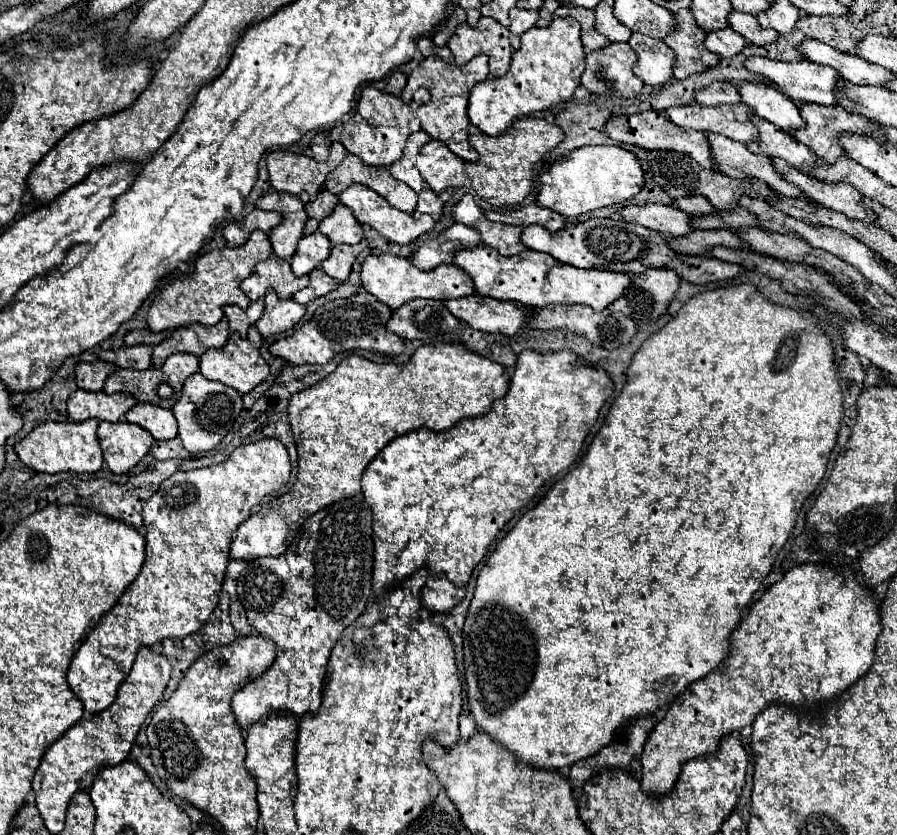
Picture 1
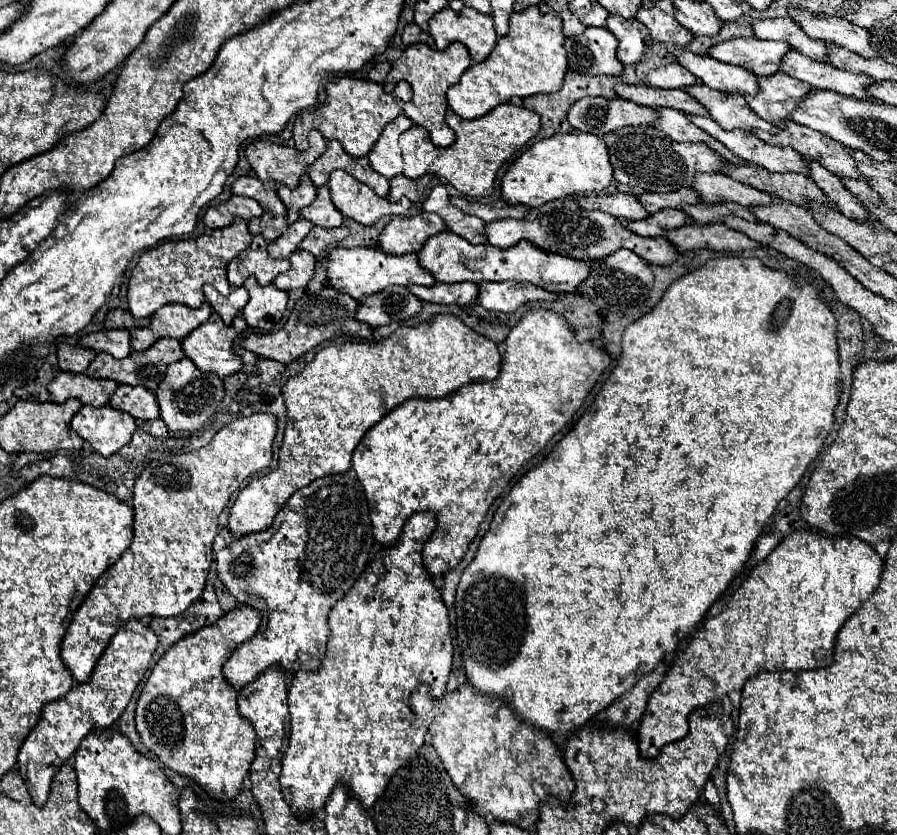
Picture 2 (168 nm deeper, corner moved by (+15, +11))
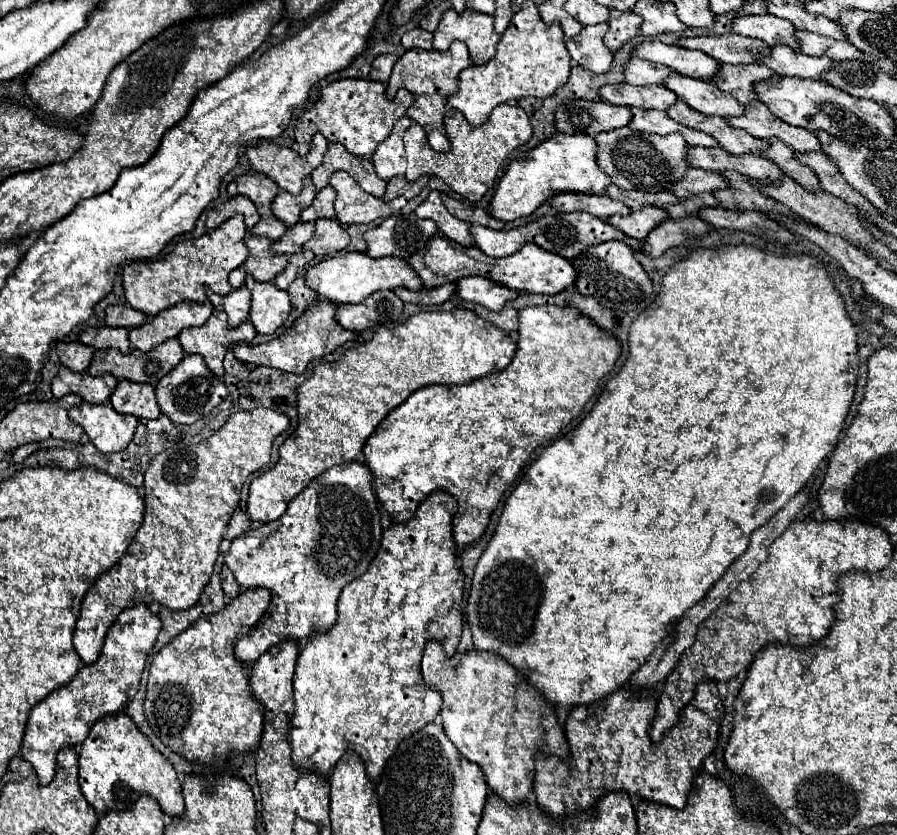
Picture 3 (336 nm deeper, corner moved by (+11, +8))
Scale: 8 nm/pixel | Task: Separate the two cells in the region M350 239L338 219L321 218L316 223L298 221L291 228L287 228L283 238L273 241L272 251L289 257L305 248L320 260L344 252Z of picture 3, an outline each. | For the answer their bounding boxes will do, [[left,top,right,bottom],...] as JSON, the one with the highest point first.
[[304,218,350,258],[272,221,315,257]]

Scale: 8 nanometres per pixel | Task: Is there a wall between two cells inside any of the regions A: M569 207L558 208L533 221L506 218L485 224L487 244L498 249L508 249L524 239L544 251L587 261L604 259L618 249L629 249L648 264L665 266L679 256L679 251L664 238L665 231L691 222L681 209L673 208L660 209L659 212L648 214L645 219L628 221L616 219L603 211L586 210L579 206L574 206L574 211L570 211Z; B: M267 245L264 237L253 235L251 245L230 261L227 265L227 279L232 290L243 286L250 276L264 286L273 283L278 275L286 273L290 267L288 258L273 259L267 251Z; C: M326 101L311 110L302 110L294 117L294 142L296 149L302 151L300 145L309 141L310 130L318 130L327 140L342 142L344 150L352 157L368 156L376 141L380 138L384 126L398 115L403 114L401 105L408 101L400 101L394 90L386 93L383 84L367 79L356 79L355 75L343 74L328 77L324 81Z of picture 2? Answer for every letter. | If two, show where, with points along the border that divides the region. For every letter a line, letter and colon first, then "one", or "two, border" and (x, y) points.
A: two, border (621, 220), (628, 229), (637, 234), (663, 236)
B: one
C: one

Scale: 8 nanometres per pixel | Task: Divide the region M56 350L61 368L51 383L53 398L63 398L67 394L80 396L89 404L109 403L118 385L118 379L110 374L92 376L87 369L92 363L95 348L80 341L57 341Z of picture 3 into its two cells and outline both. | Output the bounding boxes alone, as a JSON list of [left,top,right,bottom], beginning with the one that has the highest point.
[[56,341,95,373],[51,367,118,404]]

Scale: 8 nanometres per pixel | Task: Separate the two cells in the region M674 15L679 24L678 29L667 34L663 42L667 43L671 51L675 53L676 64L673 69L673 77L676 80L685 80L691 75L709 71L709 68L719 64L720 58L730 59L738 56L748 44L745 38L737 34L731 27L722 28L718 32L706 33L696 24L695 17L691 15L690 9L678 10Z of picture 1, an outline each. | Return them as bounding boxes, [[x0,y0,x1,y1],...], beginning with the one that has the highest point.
[[663,9,720,80],[705,27,748,59]]

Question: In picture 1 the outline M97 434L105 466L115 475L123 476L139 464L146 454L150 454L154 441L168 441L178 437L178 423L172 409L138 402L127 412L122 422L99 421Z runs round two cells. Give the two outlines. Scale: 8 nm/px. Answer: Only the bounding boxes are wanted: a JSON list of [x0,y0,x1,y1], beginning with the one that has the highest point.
[[125,402,178,441],[97,420,154,476]]

